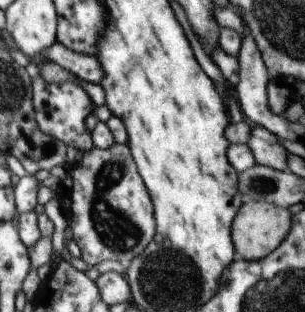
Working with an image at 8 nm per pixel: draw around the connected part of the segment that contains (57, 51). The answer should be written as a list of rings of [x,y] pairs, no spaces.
[[[57,41],[51,48],[45,49],[45,59],[57,63],[65,71],[77,75],[79,79],[91,81],[91,83],[97,83],[103,77],[101,65],[97,65],[97,59],[93,55],[73,53],[73,51],[69,51],[67,47],[61,45],[60,41]]]

